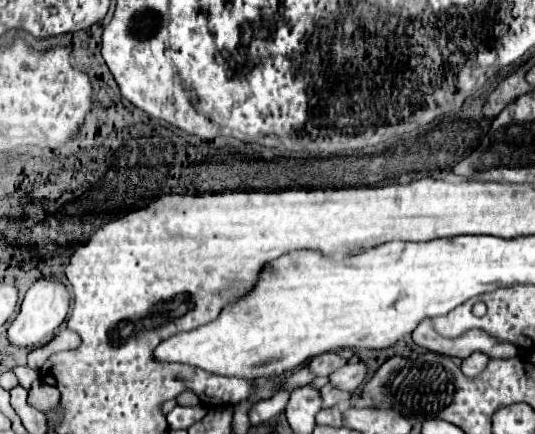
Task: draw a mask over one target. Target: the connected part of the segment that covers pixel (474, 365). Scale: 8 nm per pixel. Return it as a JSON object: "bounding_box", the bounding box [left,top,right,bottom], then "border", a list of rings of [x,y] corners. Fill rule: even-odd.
{"bounding_box":[462,352,490,378],"border":[[[474,352],[472,356],[468,356],[468,358],[462,362],[462,372],[464,372],[464,376],[470,376],[470,378],[480,376],[480,374],[484,372],[484,368],[486,368],[488,362],[490,362],[490,358],[488,358],[486,354]]]}

